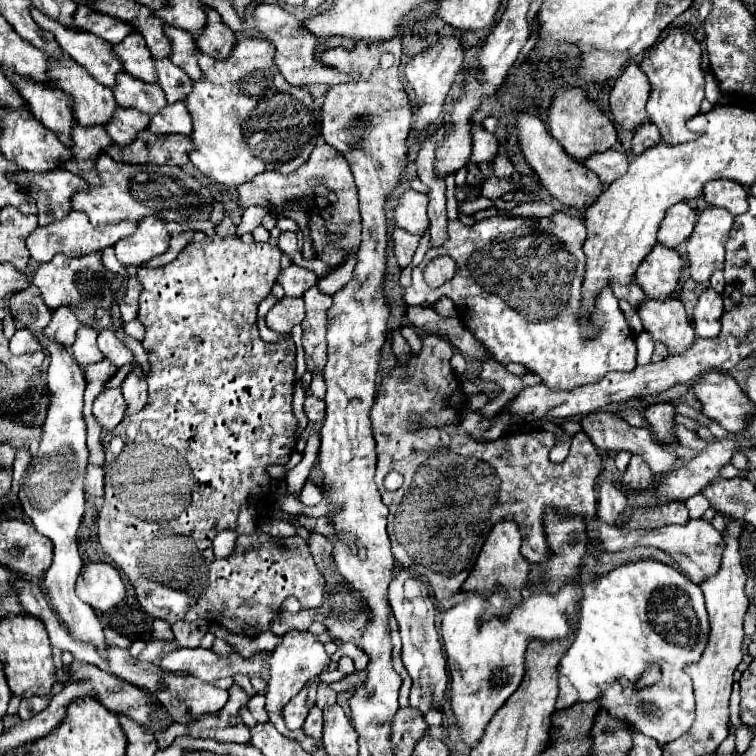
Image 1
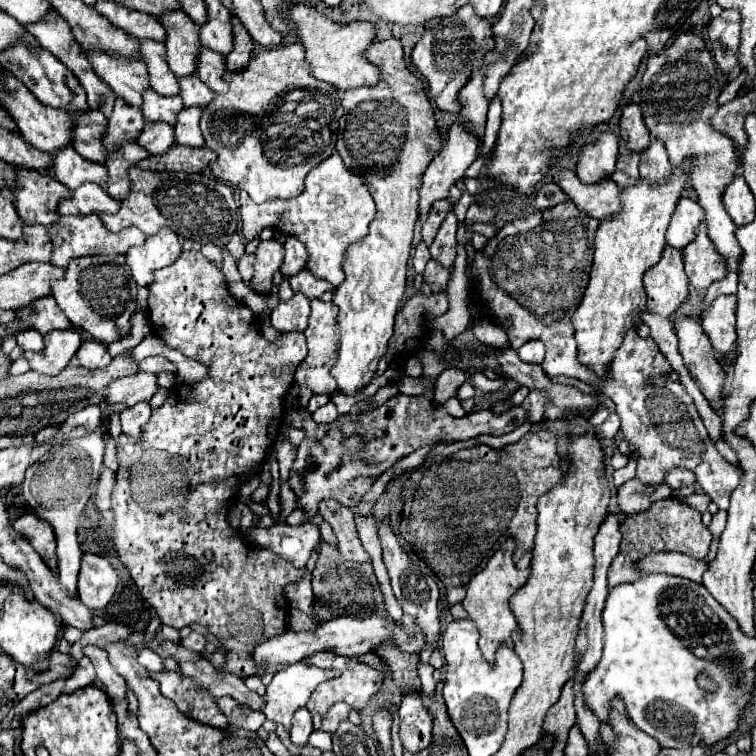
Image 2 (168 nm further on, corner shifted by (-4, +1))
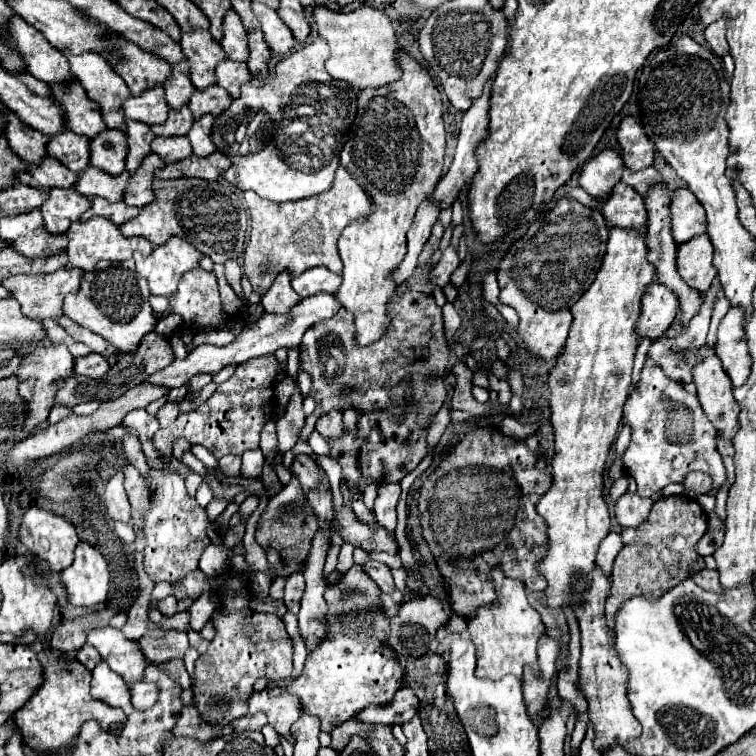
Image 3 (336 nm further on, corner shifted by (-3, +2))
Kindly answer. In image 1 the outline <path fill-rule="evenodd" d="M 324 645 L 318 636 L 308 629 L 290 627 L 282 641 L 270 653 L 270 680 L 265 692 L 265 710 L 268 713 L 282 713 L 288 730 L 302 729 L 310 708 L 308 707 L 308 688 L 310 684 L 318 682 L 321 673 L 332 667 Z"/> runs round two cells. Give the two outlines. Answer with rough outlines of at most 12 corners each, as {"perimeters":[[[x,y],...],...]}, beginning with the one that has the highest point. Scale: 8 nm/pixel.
{"perimeters":[[[290,627],[272,655],[265,710],[281,713],[332,667],[318,636]],[[318,677],[310,679],[281,713],[288,730],[302,729],[311,710],[308,688]]]}

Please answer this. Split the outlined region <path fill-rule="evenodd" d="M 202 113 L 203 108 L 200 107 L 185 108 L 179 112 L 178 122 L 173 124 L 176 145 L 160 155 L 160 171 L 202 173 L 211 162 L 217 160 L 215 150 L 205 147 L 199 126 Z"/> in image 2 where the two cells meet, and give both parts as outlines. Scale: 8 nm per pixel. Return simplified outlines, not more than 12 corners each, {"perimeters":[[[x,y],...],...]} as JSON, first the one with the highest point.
{"perimeters":[[[203,108],[182,109],[173,124],[177,145],[205,147]],[[176,144],[160,155],[160,171],[202,173],[217,154]]]}

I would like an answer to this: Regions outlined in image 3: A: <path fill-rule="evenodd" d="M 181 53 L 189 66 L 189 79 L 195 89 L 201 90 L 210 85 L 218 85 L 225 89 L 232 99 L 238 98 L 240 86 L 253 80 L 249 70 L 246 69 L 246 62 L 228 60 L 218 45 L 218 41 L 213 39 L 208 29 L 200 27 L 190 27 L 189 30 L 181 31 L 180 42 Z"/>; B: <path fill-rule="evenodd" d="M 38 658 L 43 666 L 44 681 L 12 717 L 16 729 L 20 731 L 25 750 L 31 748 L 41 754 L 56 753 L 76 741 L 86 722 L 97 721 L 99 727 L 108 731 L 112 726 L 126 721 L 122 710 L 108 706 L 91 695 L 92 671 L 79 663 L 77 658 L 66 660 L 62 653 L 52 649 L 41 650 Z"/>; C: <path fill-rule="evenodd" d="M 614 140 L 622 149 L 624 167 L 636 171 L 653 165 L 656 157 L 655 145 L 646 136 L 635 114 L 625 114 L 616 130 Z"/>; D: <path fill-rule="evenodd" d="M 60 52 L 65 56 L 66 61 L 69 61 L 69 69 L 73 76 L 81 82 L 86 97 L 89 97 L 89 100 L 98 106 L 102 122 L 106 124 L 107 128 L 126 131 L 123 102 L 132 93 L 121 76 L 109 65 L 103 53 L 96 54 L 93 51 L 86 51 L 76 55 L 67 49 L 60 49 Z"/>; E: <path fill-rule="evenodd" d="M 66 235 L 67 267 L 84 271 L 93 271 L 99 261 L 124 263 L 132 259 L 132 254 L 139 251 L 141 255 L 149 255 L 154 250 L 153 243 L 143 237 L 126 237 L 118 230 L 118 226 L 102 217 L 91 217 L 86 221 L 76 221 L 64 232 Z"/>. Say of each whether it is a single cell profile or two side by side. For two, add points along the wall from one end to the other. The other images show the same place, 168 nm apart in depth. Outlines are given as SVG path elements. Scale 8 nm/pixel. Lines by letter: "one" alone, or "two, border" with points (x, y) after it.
A: two, border (225, 59), (222, 58), (213, 67), (213, 76), (216, 84)
B: one
C: one
D: one
E: one

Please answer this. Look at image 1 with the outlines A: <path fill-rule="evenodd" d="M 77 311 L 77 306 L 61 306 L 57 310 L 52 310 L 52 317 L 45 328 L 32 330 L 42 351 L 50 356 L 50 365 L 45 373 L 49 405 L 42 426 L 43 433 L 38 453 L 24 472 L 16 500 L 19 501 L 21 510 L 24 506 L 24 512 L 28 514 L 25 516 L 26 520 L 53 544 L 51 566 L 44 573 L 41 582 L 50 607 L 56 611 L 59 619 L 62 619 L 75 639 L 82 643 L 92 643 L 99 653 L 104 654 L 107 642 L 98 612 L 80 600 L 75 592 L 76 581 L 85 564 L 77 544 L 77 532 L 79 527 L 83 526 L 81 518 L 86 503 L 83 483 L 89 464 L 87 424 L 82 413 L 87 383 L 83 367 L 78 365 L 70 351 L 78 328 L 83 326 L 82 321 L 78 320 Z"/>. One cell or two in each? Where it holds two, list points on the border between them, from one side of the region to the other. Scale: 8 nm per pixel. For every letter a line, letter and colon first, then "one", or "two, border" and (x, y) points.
A: two, border (44, 329), (47, 335), (69, 348)

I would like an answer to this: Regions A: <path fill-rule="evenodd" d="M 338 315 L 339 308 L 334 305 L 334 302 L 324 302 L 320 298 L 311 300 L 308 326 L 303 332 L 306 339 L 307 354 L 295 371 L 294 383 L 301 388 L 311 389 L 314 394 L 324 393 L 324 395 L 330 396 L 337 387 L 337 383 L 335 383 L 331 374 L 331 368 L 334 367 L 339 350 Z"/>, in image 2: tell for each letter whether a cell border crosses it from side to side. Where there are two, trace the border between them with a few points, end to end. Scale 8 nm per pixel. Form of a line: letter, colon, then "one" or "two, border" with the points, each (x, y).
A: one

